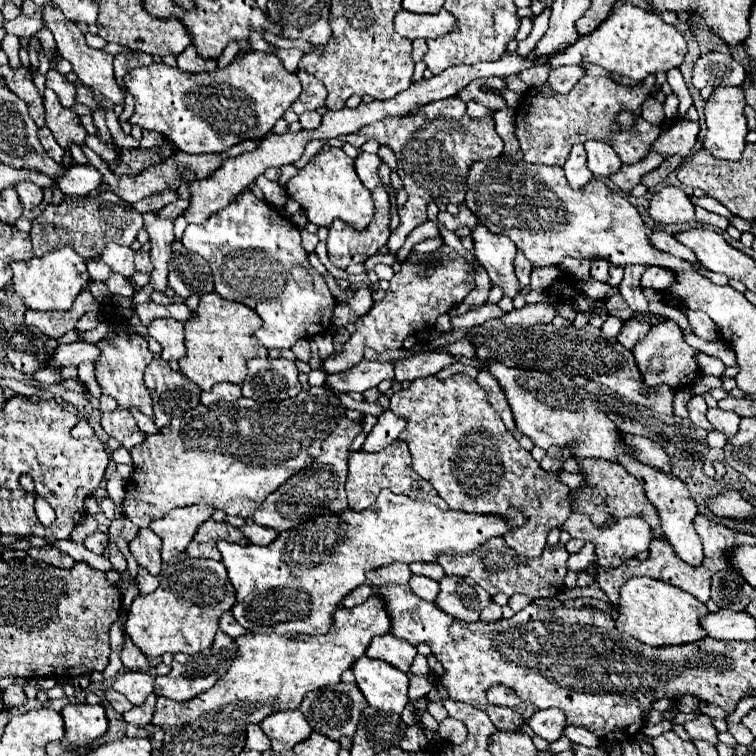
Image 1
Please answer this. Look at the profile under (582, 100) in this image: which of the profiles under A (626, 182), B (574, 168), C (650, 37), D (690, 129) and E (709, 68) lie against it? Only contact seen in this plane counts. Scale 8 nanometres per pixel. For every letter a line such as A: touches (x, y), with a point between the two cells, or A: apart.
A: touches (637, 161)
B: touches (570, 151)
C: touches (647, 76)
D: touches (654, 140)
E: apart

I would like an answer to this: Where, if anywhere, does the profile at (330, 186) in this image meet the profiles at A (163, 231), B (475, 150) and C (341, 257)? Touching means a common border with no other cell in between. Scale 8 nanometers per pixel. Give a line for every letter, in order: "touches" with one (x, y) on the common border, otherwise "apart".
A: apart
B: touches (313, 155)
C: touches (350, 224)

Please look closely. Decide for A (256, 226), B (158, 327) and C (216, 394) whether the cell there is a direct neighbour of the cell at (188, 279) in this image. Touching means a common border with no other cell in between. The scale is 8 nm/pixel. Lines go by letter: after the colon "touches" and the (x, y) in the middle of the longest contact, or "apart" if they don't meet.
A: touches (206, 261)
B: apart
C: apart

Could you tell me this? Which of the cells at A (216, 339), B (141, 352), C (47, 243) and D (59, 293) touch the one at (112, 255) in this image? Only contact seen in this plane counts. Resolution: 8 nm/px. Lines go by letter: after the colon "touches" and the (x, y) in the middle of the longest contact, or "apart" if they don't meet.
A: apart
B: apart
C: touches (116, 243)
D: apart

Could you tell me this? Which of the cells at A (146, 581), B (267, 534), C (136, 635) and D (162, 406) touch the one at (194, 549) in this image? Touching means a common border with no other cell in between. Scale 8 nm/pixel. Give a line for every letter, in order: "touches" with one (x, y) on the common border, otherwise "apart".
A: apart
B: touches (245, 535)
C: touches (201, 557)
D: apart

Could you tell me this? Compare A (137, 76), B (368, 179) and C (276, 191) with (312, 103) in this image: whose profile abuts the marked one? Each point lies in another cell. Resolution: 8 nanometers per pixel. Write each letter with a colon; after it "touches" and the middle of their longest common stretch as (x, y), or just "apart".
A: touches (300, 92)
B: apart
C: apart

